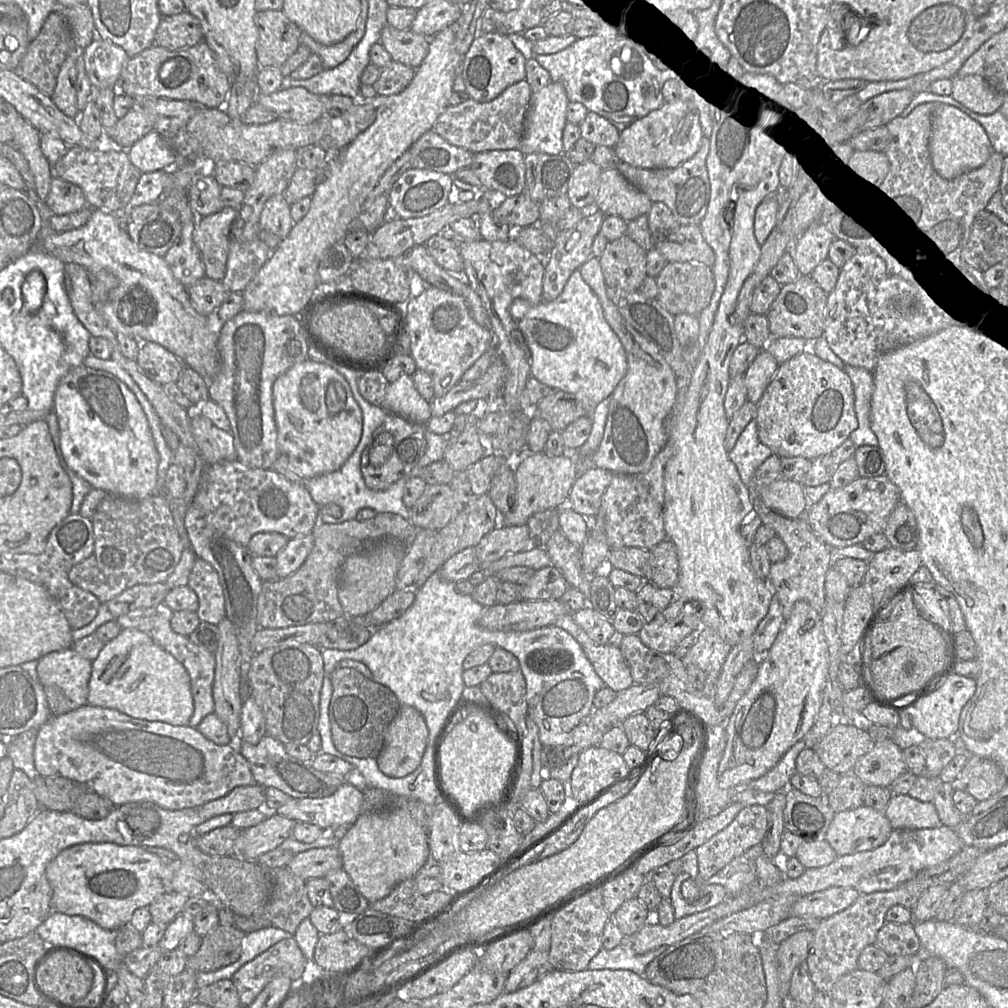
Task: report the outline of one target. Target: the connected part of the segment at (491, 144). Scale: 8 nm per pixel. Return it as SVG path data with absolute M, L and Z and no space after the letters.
M523 79L489 102L477 102L470 98L456 106L448 106L438 117L433 130L450 144L474 154L517 149L523 136L531 97L531 87Z

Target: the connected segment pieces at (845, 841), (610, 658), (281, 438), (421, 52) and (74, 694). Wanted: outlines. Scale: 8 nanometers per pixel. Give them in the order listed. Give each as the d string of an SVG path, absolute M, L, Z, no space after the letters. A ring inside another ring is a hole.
M862 805L835 813L825 840L838 856L876 849L889 838L893 828L883 812Z
M572 612L559 617L554 625L567 631L580 644L595 672L608 688L619 693L634 685L630 668L619 647L608 643L595 644L575 623Z
M307 359L279 376L273 384L272 391L280 454L288 458L294 470L303 479L340 469L356 449L363 428L361 408L355 401L344 376L327 364Z
M386 24L380 36L380 42L393 61L413 69L420 66L426 57L430 39L410 29L399 30Z
M72 647L50 652L38 660L37 674L52 716L59 716L87 704L88 685L92 662L78 654Z

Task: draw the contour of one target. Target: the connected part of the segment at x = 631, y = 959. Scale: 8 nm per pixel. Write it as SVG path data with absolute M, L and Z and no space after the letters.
M628 940L617 947L607 950L601 950L591 959L588 970L630 970L639 976L644 976L648 964L662 954L669 945L662 945L645 954L636 954L630 947Z

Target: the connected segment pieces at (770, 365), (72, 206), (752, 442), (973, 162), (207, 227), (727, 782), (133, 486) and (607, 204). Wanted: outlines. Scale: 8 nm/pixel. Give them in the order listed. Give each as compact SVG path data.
M760 349L758 355L744 373L744 383L747 389L747 400L758 404L779 364L765 349Z
M56 176L51 180L45 203L54 215L73 213L88 205L79 186Z
M753 418L738 437L735 446L729 452L729 458L748 487L757 468L772 454L770 448L760 442L757 422Z
M938 102L933 115L929 151L934 170L946 180L954 179L965 172L979 168L994 152L981 124L960 109Z
M224 206L220 211L198 217L193 238L205 267L205 276L221 281L226 274L230 233L238 208Z
M799 600L784 621L769 651L761 657L758 674L747 693L739 700L723 728L727 743L718 767L720 783L733 789L748 785L768 773L783 755L803 739L814 725L829 678L830 654L823 630L822 616L807 601Z
M84 365L71 369L59 382L53 412L60 430L60 447L68 466L92 488L131 499L157 494L159 454L147 417L134 393L113 374Z
M617 169L602 170L595 208L604 215L619 216L629 222L641 215L647 215L651 206L650 198L632 185Z

